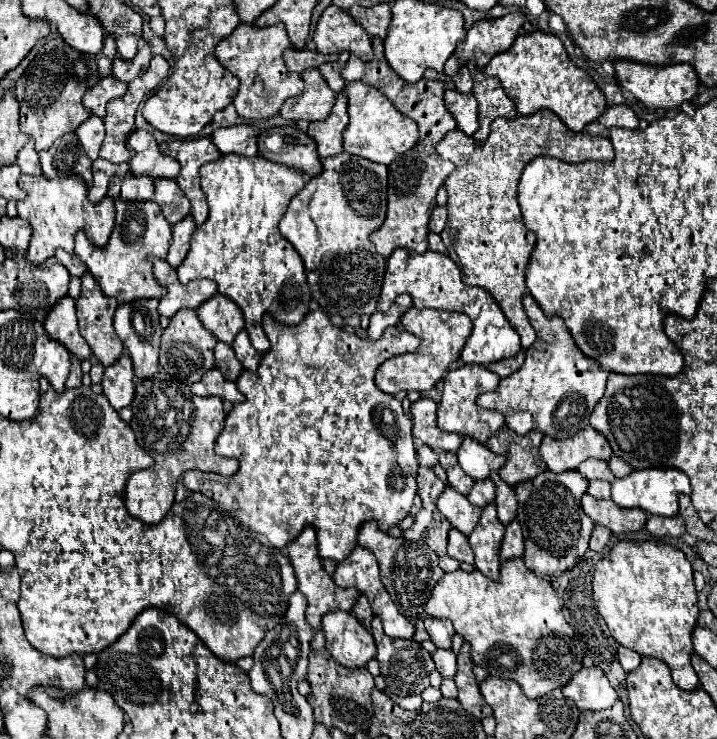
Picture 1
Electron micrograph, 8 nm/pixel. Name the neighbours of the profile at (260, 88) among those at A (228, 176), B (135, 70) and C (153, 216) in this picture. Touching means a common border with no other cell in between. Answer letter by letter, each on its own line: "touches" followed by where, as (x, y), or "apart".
A: apart
B: apart
C: apart

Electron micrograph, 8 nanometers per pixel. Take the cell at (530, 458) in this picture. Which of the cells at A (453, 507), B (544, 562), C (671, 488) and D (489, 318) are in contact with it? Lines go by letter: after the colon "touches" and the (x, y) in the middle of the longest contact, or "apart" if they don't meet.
A: apart
B: touches (532, 478)
C: apart
D: apart

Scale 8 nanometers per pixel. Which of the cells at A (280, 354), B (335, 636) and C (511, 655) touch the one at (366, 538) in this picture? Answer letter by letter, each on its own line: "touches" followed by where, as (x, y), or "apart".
A: touches (365, 523)
B: apart
C: touches (431, 593)

